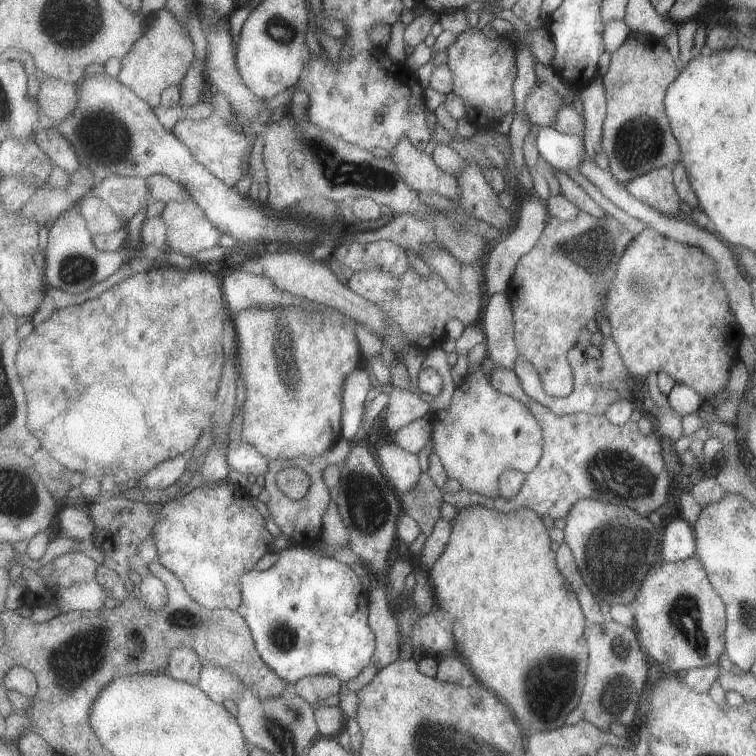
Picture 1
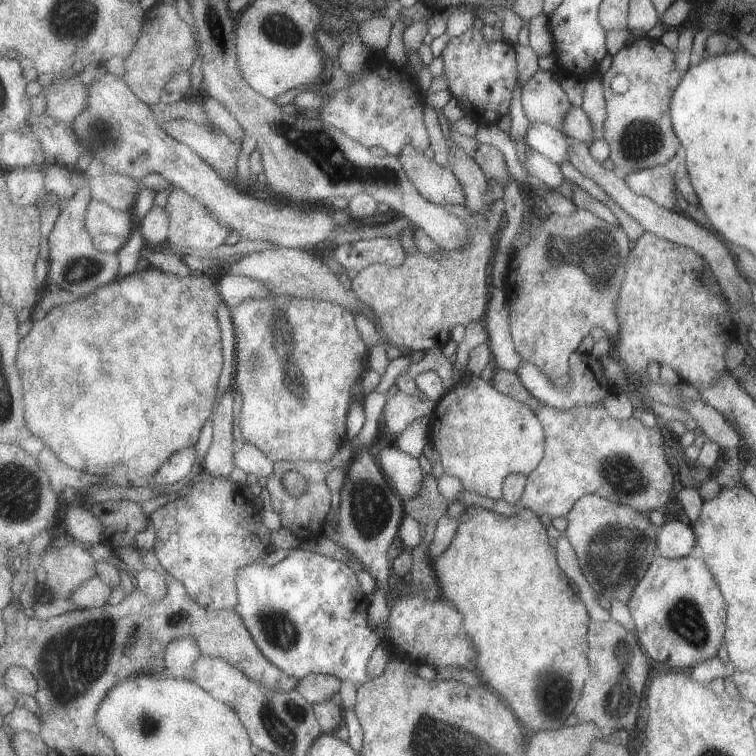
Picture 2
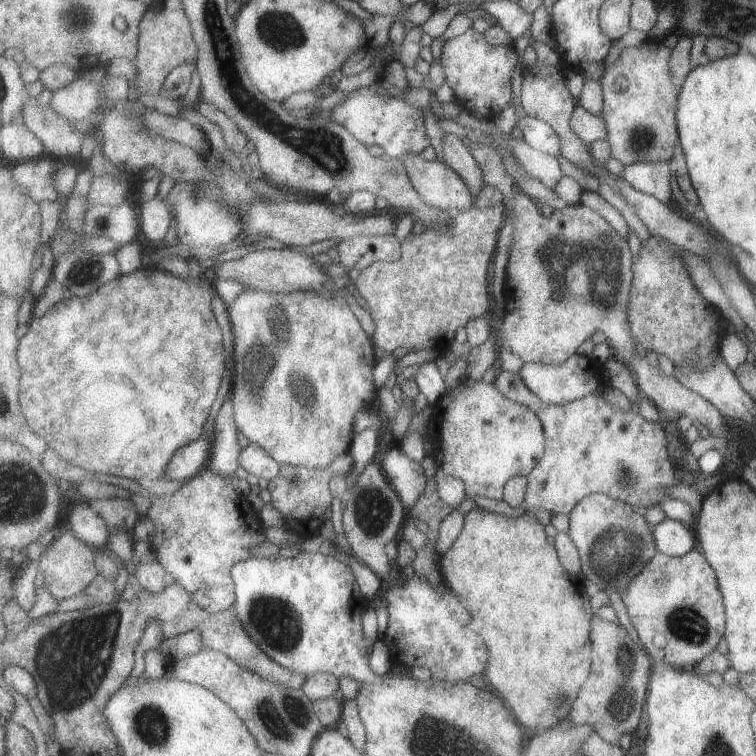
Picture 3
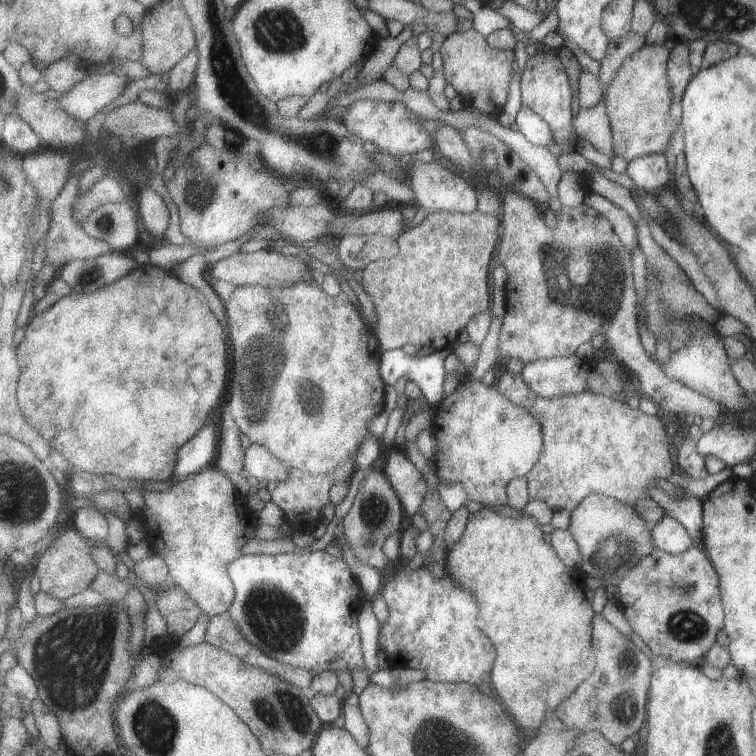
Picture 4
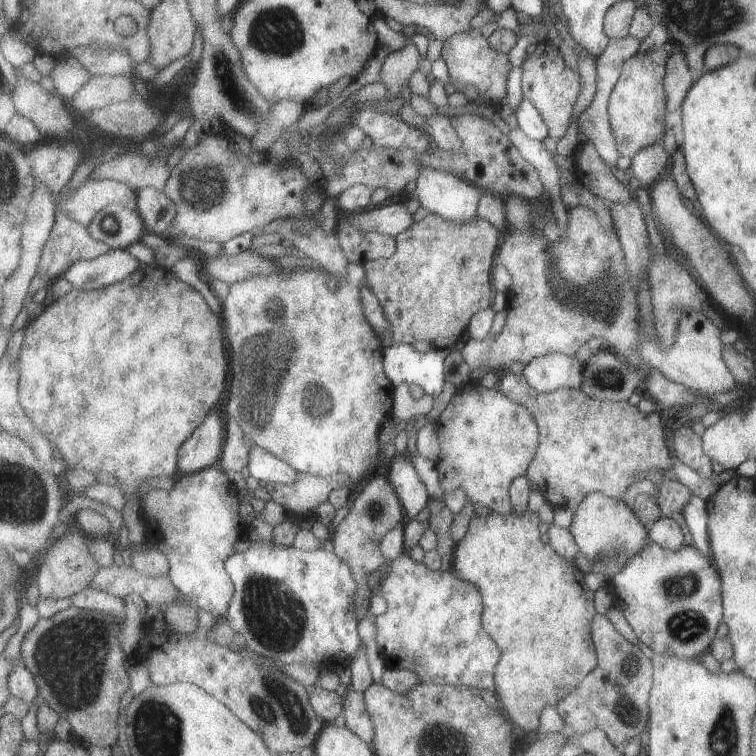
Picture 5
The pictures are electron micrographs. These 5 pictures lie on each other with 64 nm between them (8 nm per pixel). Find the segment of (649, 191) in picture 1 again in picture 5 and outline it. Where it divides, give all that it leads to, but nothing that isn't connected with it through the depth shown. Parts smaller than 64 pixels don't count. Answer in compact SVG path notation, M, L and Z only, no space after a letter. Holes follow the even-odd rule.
M663 142L649 144L645 148L639 148L639 152L631 158L629 174L639 180L643 188L651 188L655 180L659 180L669 170L669 156L665 154Z

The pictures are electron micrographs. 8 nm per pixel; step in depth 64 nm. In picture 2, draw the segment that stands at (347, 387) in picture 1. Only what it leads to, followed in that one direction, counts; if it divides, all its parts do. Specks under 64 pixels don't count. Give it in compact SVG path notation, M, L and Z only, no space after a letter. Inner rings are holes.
M365 370L365 374L361 376L361 384L357 388L353 388L353 402L349 406L349 414L347 414L347 442L351 442L353 438L359 436L359 432L365 428L365 410L363 410L363 402L369 394L375 392L375 388L379 386L383 376L379 376L373 370Z

